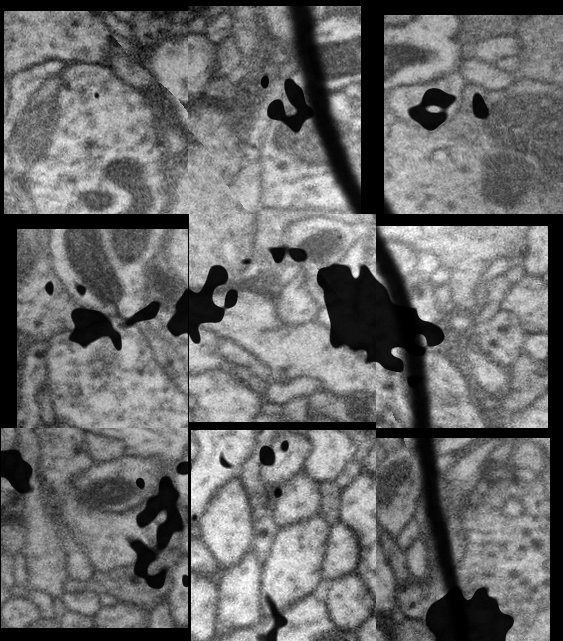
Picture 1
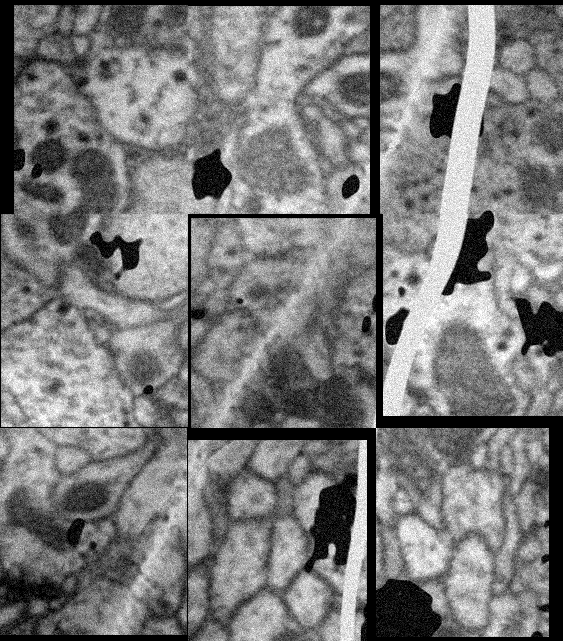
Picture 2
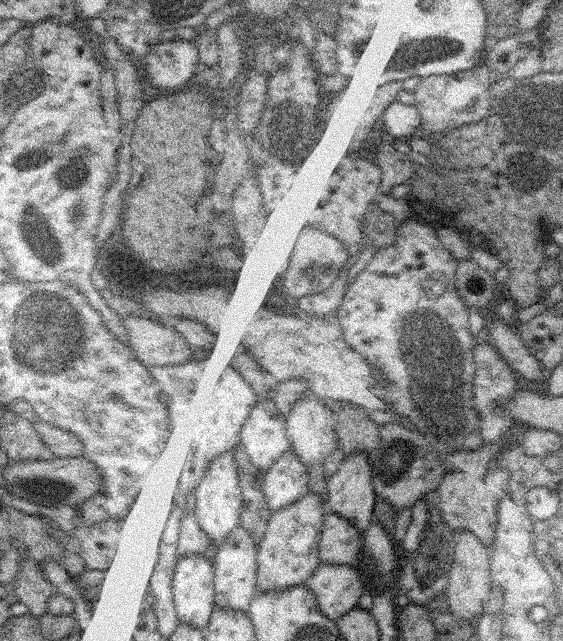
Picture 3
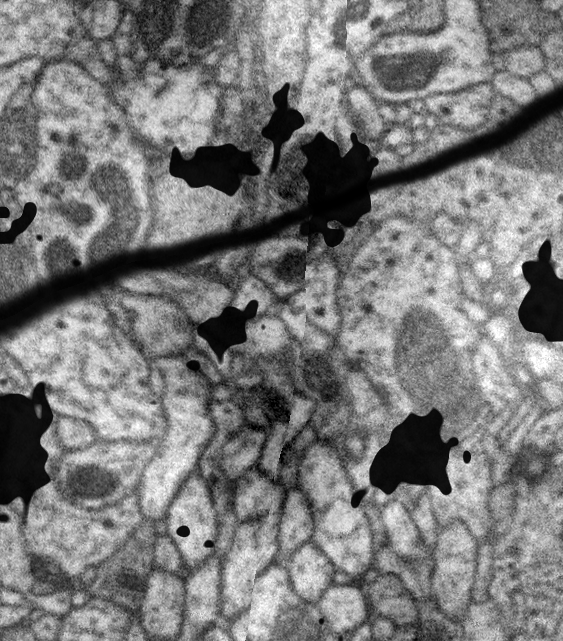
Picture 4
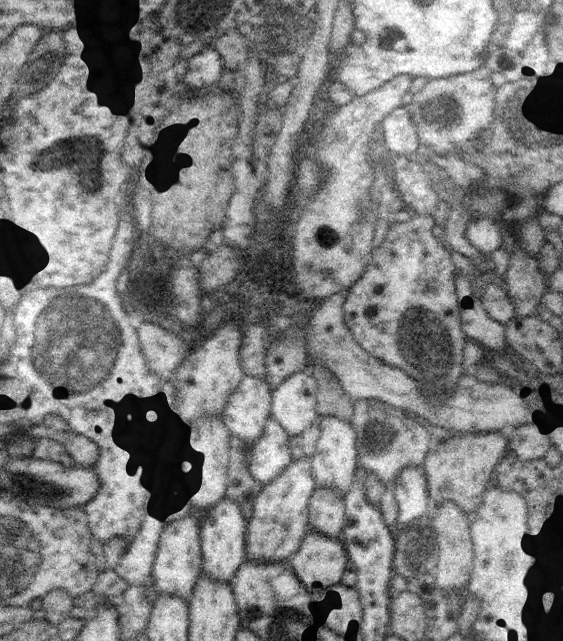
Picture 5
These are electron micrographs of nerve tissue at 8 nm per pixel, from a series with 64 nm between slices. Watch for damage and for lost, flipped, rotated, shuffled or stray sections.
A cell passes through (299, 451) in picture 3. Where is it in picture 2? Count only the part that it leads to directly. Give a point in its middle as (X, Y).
(278, 449)

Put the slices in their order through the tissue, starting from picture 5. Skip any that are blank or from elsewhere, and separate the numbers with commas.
5, 3, 1, 4, 2

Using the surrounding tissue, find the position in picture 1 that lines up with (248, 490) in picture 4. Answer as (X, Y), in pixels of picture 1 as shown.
(289, 504)

